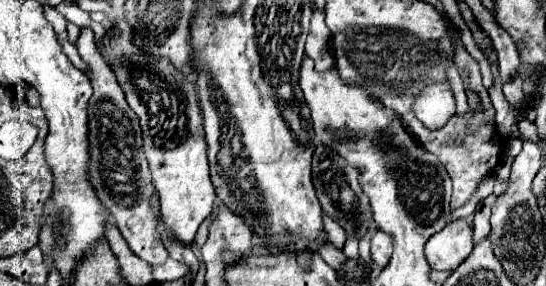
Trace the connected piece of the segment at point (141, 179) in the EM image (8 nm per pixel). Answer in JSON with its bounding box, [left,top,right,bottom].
[76,28,168,265]

